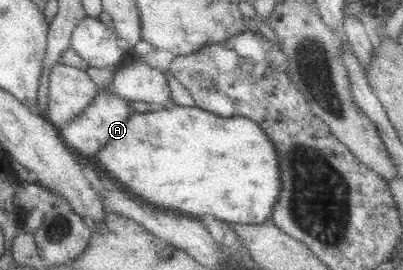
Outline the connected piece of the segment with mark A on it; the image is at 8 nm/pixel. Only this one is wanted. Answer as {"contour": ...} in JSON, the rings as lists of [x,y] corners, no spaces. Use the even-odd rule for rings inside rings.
{"contour":[[[102,89],[86,112],[62,128],[65,141],[88,161],[96,158],[113,178],[157,208],[196,218],[214,214],[230,223],[251,225],[264,224],[273,218],[283,192],[282,162],[279,161],[277,144],[258,122],[242,116],[224,118],[198,106],[179,106],[176,103],[163,109],[136,113],[131,102],[109,89]]]}

